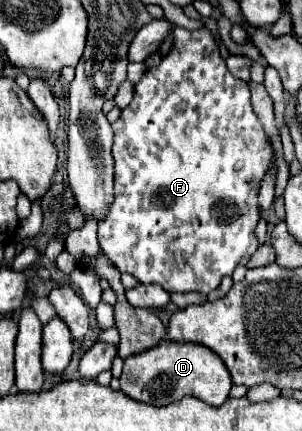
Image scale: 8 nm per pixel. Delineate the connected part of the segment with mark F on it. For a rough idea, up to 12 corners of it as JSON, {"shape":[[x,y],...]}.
{"shape":[[208,29],[114,131],[108,259],[208,295],[272,159]]}

